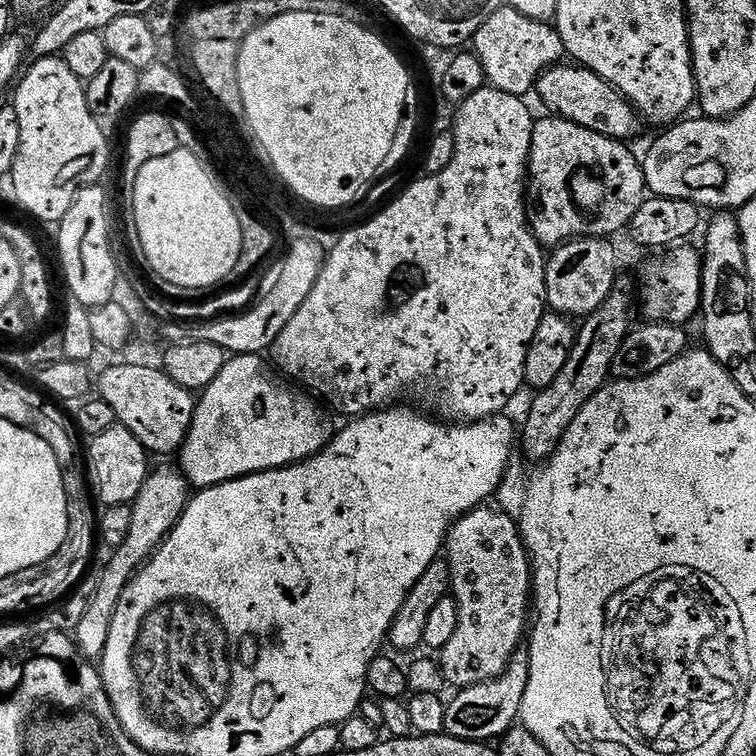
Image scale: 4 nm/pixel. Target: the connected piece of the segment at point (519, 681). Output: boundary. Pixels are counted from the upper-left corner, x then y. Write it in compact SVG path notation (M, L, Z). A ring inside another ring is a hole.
M517 657L510 670L490 682L480 683L478 686L461 689L459 698L450 710L449 718L445 725L445 733L452 737L470 741L493 741L492 738L503 737L517 723L517 716L520 716L524 692L529 680L529 666L525 657Z

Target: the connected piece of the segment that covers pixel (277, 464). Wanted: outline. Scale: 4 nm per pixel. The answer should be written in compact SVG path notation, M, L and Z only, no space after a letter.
M233 355L224 368L214 378L214 382L203 389L199 397L192 426L179 453L183 475L189 485L203 490L215 484L225 484L227 480L237 480L239 476L251 476L253 472L269 472L272 468L286 468L311 457L321 451L324 436L320 433L320 416L312 409L308 400L295 396L288 388L275 384L267 376L263 355Z

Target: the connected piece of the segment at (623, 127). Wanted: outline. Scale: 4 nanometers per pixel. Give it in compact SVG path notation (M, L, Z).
M564 65L552 66L537 81L536 92L551 107L549 109L564 120L572 121L600 136L621 142L632 141L638 132L640 118L626 97L591 67Z

